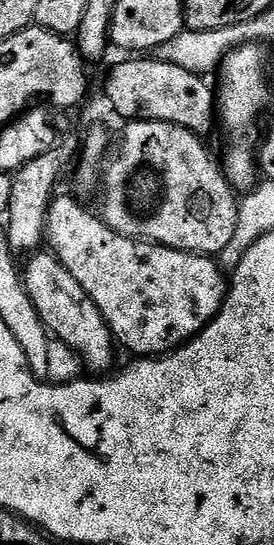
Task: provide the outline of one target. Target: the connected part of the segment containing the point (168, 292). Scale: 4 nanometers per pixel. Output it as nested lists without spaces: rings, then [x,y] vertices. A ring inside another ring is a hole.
[[[52,197],[51,207],[47,210],[46,245],[67,269],[69,276],[73,276],[73,280],[85,288],[89,300],[97,304],[111,330],[111,337],[122,349],[124,346],[132,350],[135,356],[169,354],[186,344],[190,338],[196,338],[218,316],[227,298],[229,282],[214,257],[187,254],[184,250],[121,236],[113,232],[113,228],[109,228],[98,213],[90,214],[77,199],[59,197]]]

